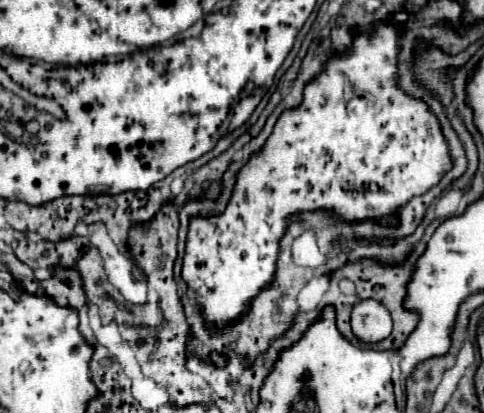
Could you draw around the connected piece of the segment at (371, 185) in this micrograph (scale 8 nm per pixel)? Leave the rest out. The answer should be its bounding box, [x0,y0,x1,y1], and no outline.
[182,19,454,329]

